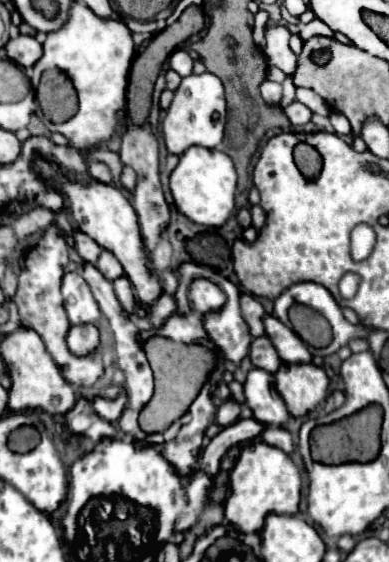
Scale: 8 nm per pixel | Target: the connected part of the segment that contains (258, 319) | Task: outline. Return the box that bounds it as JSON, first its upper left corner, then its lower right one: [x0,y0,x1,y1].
[241,293,265,337]

